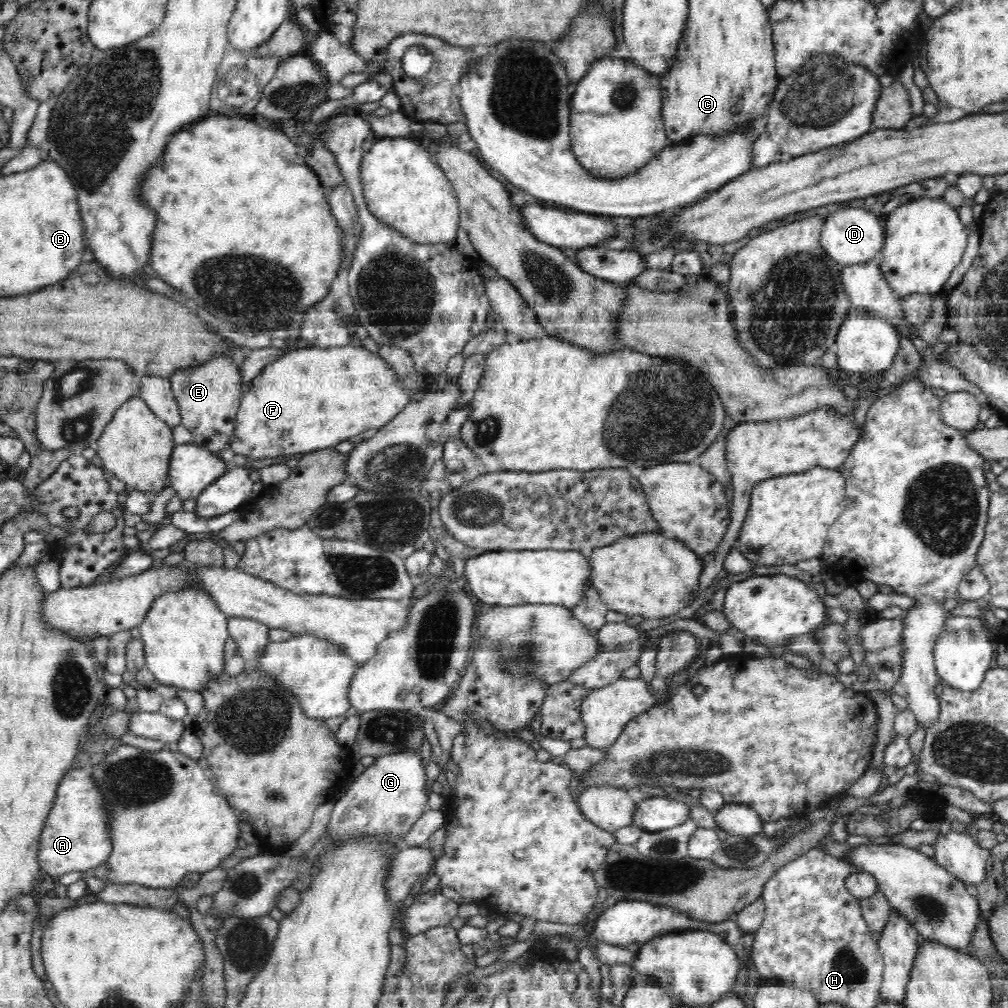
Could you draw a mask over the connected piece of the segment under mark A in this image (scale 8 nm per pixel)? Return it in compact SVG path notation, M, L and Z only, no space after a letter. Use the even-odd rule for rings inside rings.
M86 767L81 769L70 768L64 774L56 790L55 803L48 813L44 832L39 836L39 867L51 877L61 877L63 874L74 871L84 871L97 867L109 859L112 852L112 843L109 837L109 814L104 808L104 798Z

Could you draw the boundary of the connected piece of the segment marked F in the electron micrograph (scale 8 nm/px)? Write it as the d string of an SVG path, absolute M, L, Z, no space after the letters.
M349 344L338 346L338 348L308 348L304 346L294 348L294 350L279 356L276 362L272 361L270 364L267 364L262 369L262 372L251 380L250 386L252 386L252 388L244 392L244 396L240 401L240 408L236 414L235 431L233 432L232 438L229 440L227 448L229 452L242 454L242 456L248 456L248 458L256 458L256 460L258 460L258 458L276 458L276 456L285 457L286 454L306 454L310 453L310 450L318 451L326 448L326 446L335 447L337 444L340 444L340 442L345 441L346 438L356 436L356 434L362 432L362 430L368 430L368 428L382 428L414 400L414 392L411 392L411 389L408 389L406 385L402 383L402 377L390 367L383 357L379 354L368 352L363 346L352 347Z

